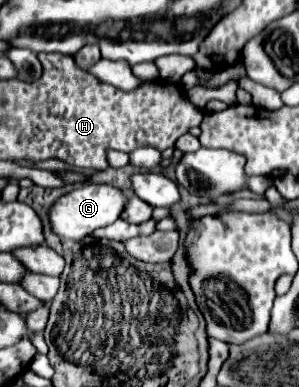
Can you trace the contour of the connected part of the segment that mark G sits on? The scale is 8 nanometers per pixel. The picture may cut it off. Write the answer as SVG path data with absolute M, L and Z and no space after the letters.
M82 183L80 187L76 187L76 189L72 189L70 193L62 195L62 197L54 203L54 207L52 207L52 211L50 211L52 229L54 229L54 233L60 235L62 239L82 239L82 237L90 235L92 231L114 223L114 221L122 215L124 207L126 207L126 203L128 203L128 199L130 199L130 195L134 195L132 189L130 189L130 193L128 193L126 189L120 189L120 187L114 187L114 185Z

